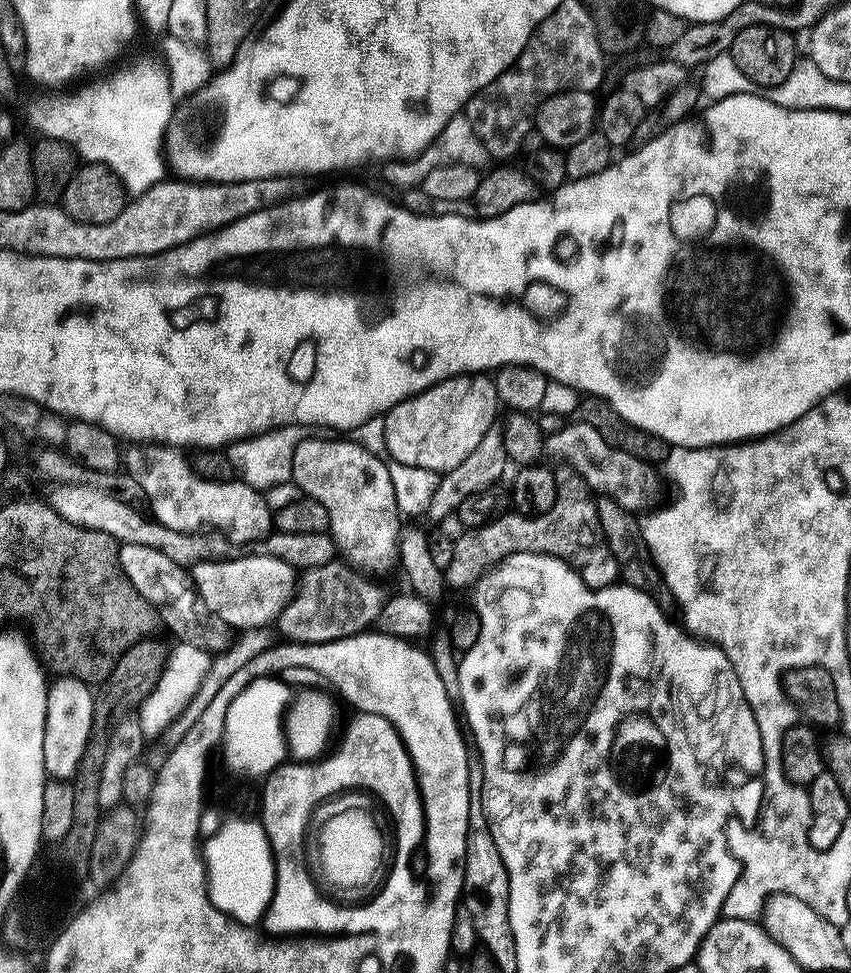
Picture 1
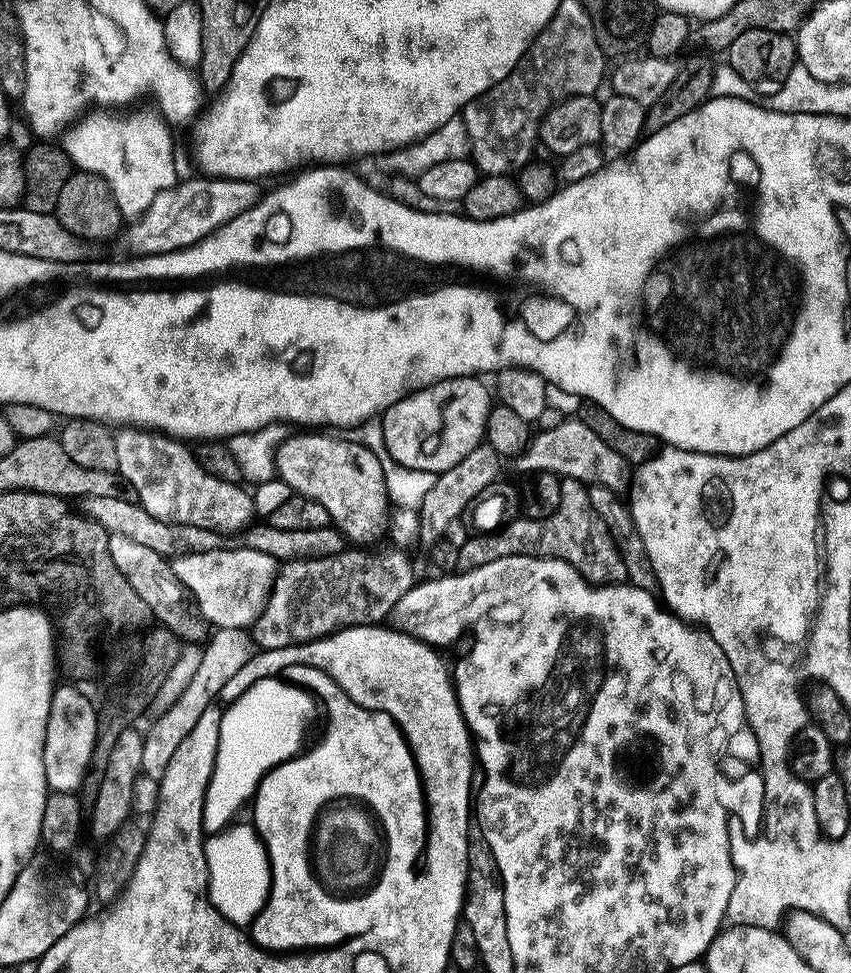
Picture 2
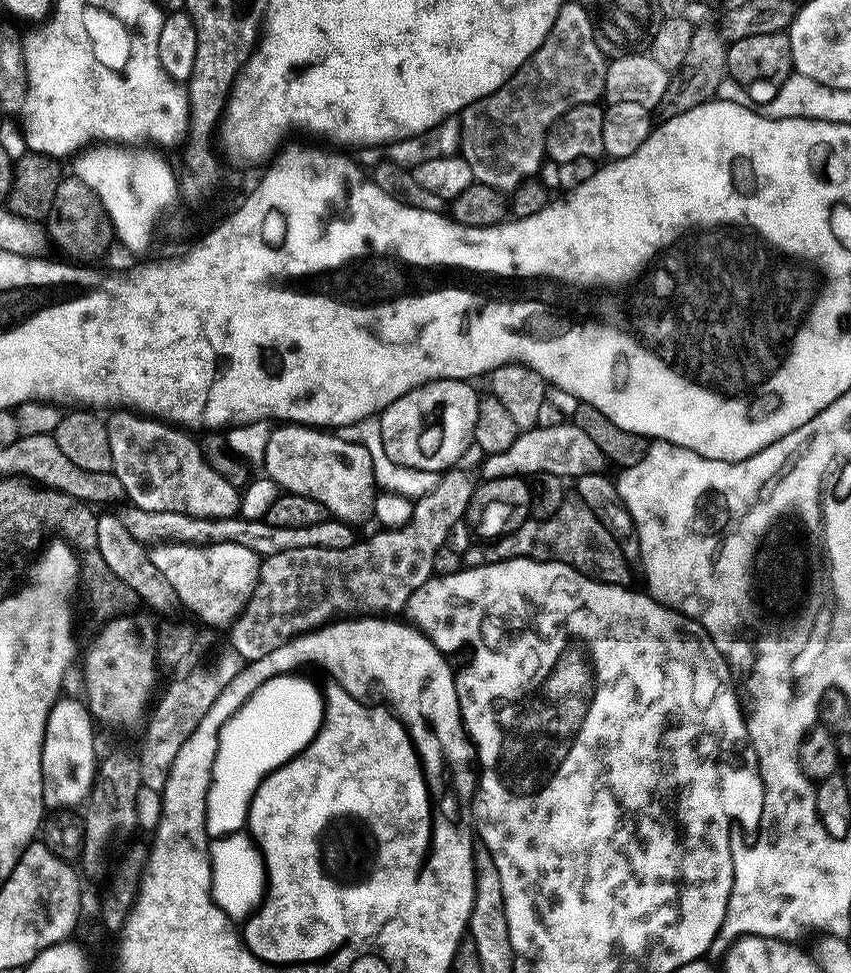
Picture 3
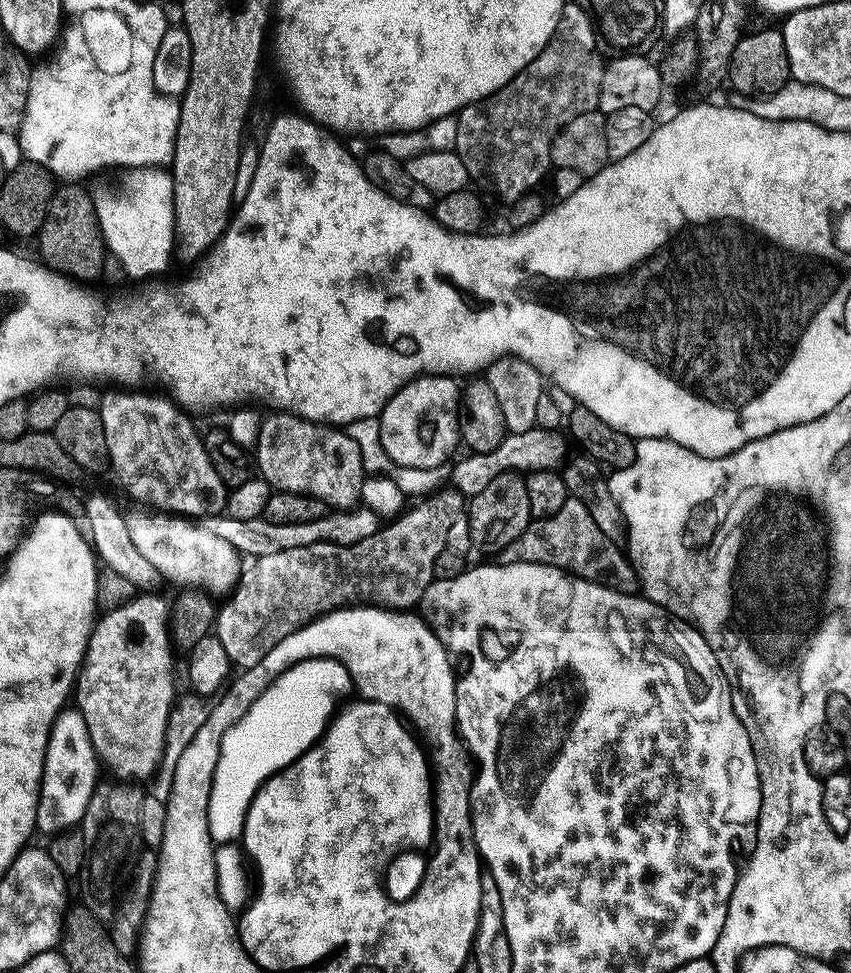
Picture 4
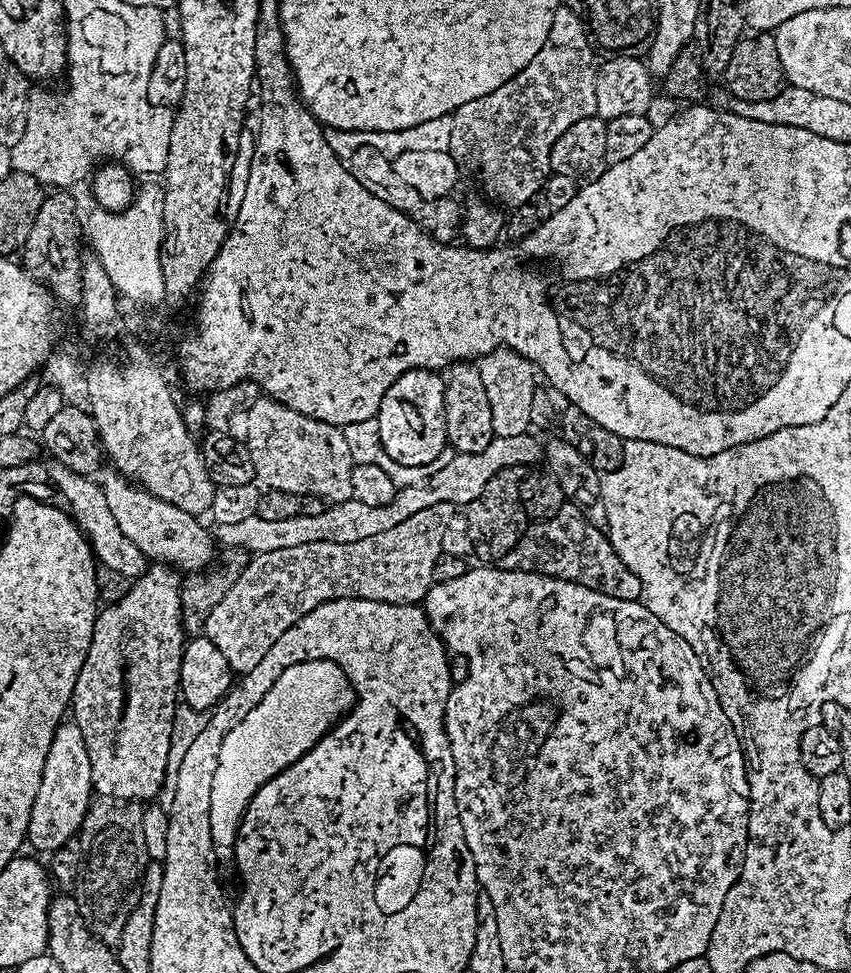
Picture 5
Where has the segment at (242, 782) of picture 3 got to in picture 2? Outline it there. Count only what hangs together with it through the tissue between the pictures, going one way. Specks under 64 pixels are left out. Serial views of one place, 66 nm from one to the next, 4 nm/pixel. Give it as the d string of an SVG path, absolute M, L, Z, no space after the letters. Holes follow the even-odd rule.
M256 684L256 688L252 688L252 692L248 692L248 696L244 696L244 700L240 700L240 704L236 704L236 708L232 708L232 712L222 712L216 765L212 767L212 777L204 795L202 826L205 833L222 832L237 819L235 818L236 811L255 797L260 779L276 763L282 762L292 748L295 748L297 729L296 726L292 726L292 722L298 720L298 716L296 716L298 712L307 712L307 709L308 700L304 700L304 696L300 696L300 692L292 692L292 688L280 688L280 684Z

